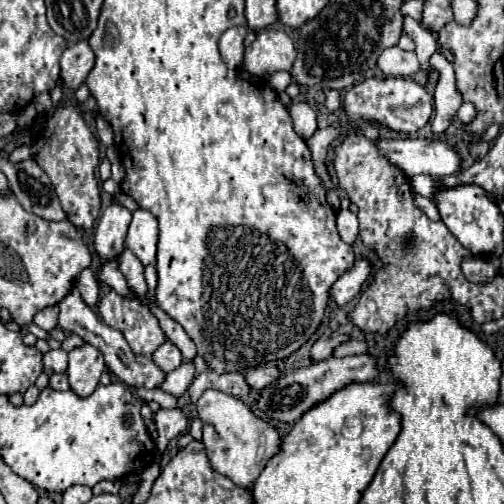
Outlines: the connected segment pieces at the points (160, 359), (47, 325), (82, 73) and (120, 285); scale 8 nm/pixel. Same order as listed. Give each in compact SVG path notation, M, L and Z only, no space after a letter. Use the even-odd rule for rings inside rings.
M164 342L156 352L154 352L154 362L164 370L170 372L182 364L182 354L172 346L172 342Z
M48 306L48 308L40 310L34 316L34 324L40 326L42 330L46 330L46 332L50 332L52 328L56 328L56 324L58 324L58 306Z
M78 42L78 44L70 46L70 48L62 54L60 66L62 66L60 78L62 78L64 88L76 90L76 88L86 80L88 72L90 72L92 66L94 66L94 54L92 54L88 42Z
M104 262L102 268L100 268L100 276L98 276L104 284L108 284L110 288L114 288L120 296L126 296L126 298L132 298L132 290L128 288L126 284L126 278L122 276L120 268L118 268L118 262Z

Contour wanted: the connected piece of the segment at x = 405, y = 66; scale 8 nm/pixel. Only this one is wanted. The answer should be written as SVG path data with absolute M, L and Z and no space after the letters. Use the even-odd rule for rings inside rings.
M398 46L386 48L378 58L378 66L386 76L412 76L420 70L416 52L406 52Z

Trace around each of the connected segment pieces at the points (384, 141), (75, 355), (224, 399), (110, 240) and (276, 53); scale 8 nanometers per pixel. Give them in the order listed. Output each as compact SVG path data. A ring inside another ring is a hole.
M380 136L376 140L380 156L384 156L392 166L404 172L408 178L416 174L430 176L452 176L462 170L462 158L444 140L420 140L420 138L400 138L400 136Z
M84 342L82 346L74 348L68 354L68 378L70 378L70 388L76 390L76 394L92 394L92 390L98 386L100 382L100 374L106 368L104 364L104 356L98 348L94 348L92 344Z
M202 394L196 402L198 416L204 424L204 444L212 468L228 476L240 488L252 488L264 466L280 452L282 436L278 428L256 416L248 404L230 394Z
M116 202L104 210L94 232L94 250L100 260L116 260L122 254L130 220L132 214Z
M282 28L258 30L256 40L244 50L244 70L256 76L290 70L296 60L292 38Z

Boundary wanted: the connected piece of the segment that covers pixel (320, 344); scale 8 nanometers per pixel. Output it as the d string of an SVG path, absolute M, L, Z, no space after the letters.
M344 334L336 336L336 338L328 338L328 340L316 340L314 346L312 346L312 350L310 350L310 358L312 358L314 362L322 362L322 360L326 360L326 358L330 356L330 352L332 352L338 344L342 344L342 342L346 342L346 340L348 340L348 336L344 336Z

